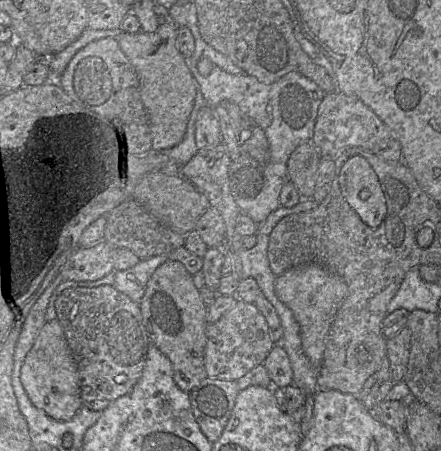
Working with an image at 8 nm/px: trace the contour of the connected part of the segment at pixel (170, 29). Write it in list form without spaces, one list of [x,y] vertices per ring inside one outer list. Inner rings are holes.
[[[165,21],[154,32],[140,30],[118,37],[121,50],[139,78],[141,99],[151,126],[152,149],[156,151],[173,148],[183,140],[197,95],[197,83],[188,68],[188,61],[177,49],[178,27],[181,26]]]

